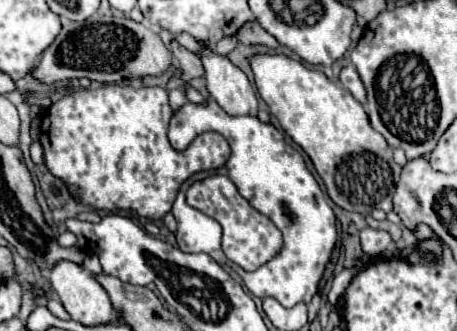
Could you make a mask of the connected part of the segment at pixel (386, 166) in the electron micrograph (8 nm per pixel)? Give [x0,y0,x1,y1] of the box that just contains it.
[250,56,402,216]

